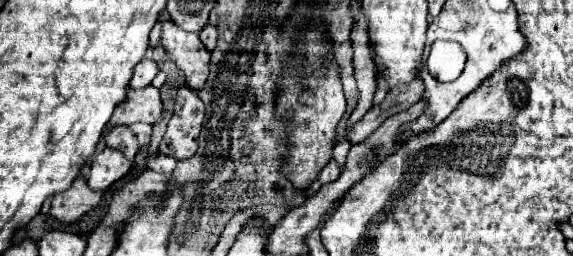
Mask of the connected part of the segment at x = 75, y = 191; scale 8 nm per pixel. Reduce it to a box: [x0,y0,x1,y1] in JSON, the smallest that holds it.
[50,176,102,222]

